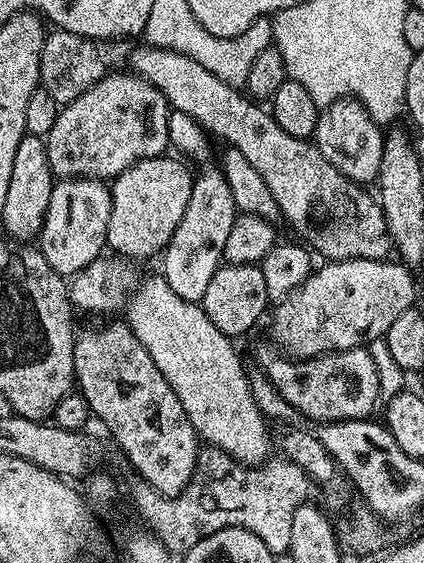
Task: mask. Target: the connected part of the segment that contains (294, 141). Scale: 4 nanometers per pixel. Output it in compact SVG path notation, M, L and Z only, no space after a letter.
M141 46L131 53L129 70L133 74L141 75L144 81L148 81L156 89L160 89L166 102L177 114L192 117L192 121L199 123L203 131L214 137L219 135L224 141L223 144L240 149L240 153L244 153L244 158L255 167L256 173L264 177L264 185L268 185L272 197L276 197L281 218L283 220L286 218L303 235L301 238L315 252L318 250L323 255L321 257L323 260L386 259L391 254L390 234L386 232L384 213L377 198L371 192L369 195L366 192L369 190L365 186L344 177L344 173L340 173L336 165L332 165L332 161L328 161L328 157L324 157L324 153L320 153L320 149L314 146L313 142L292 137L292 133L284 133L284 129L276 125L273 114L267 108L266 111L262 108L265 106L259 105L232 84L226 84L216 77L216 73L204 69L199 62L182 53L173 52L172 49Z

